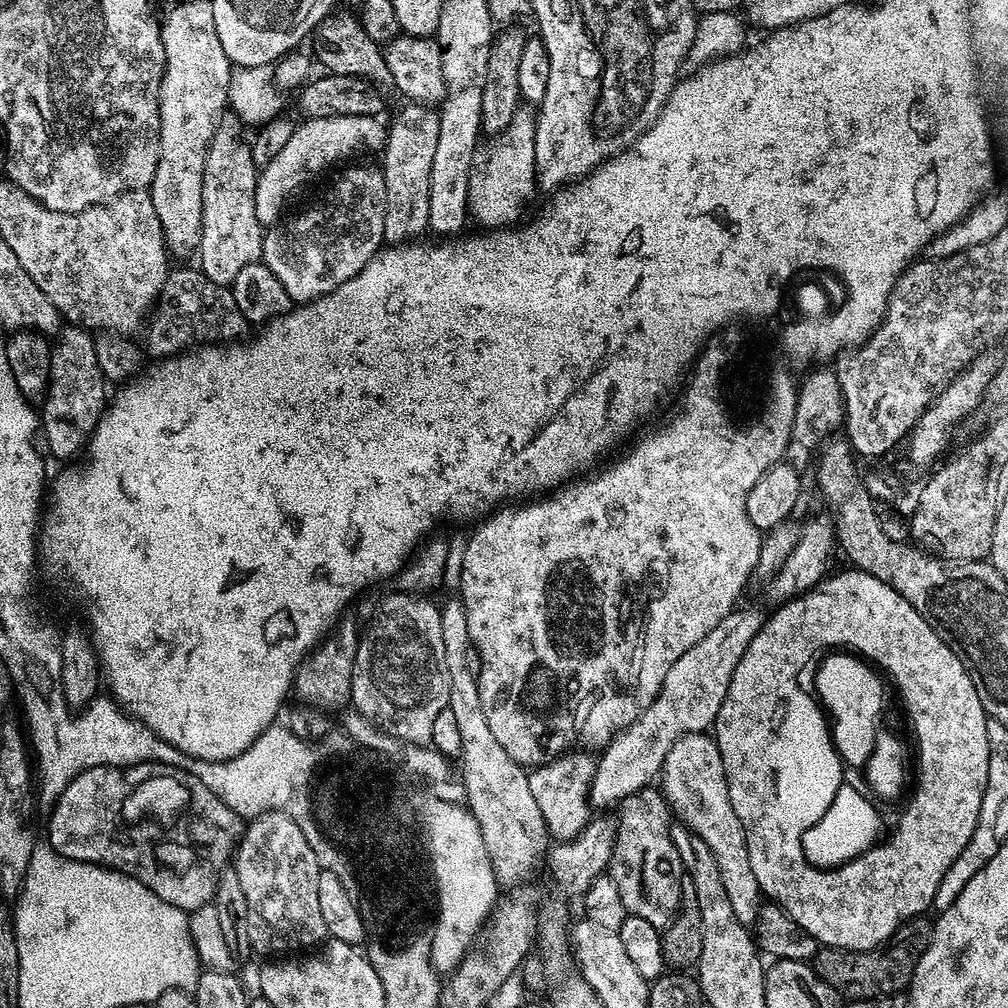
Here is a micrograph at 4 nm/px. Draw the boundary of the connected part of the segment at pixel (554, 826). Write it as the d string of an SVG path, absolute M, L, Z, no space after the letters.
M583 750L569 751L548 764L533 767L528 772L530 794L534 794L534 802L538 802L538 810L542 810L542 818L546 822L549 837L553 841L572 840L588 825L590 793L595 773L596 760Z

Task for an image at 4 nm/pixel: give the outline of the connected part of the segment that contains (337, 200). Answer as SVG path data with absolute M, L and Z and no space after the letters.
M379 167L346 169L321 204L306 209L297 220L269 227L263 233L262 263L282 282L293 302L316 300L334 291L357 276L381 251L385 198L386 182Z

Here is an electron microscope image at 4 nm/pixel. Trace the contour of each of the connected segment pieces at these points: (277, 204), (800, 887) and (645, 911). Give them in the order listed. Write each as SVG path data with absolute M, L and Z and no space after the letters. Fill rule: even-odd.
M314 116L303 122L305 124L296 124L294 134L290 134L290 142L282 146L280 153L259 169L254 203L258 222L263 226L275 225L281 219L279 216L284 203L319 172L326 171L331 164L355 152L379 153L386 139L385 125L380 125L381 121L374 116Z
M847 570L848 572L836 572L824 577L815 589L806 592L795 600L789 600L787 604L781 604L775 609L776 613L772 617L765 619L760 625L760 629L754 634L754 638L746 646L734 674L730 678L730 686L726 690L726 698L716 715L714 725L714 739L722 766L726 774L726 786L730 794L730 806L734 806L734 814L742 822L744 827L744 837L746 838L746 850L750 854L750 867L754 870L754 878L758 882L761 893L771 903L780 905L785 914L791 920L798 922L802 930L806 930L812 935L812 939L817 945L830 948L845 948L846 950L870 950L879 948L881 944L890 939L897 928L901 927L911 916L916 916L919 912L929 911L932 908L932 900L936 897L938 886L942 882L942 874L950 870L954 858L958 856L970 840L970 834L974 834L978 814L982 810L982 798L988 785L988 763L990 762L990 750L988 749L988 739L986 738L986 722L989 717L984 711L982 702L974 690L974 682L968 677L968 672L964 669L964 661L938 638L938 634L886 582L874 578L865 572ZM820 644L855 644L856 647L869 652L870 660L873 664L886 668L890 672L895 672L899 677L901 687L901 700L904 703L906 716L916 716L916 728L920 732L920 748L924 748L924 757L920 765L924 768L922 779L918 782L916 792L916 804L906 806L899 810L888 810L887 813L880 812L880 808L875 804L877 801L871 795L863 792L845 791L844 774L846 769L838 766L837 756L832 756L832 749L828 745L828 736L824 736L824 724L820 724L820 712L816 712L816 705L812 700L808 700L806 690L796 688L796 672L804 668L804 660L810 659L811 652L818 648Z
M649 786L620 801L615 812L612 853L606 874L618 886L618 898L622 898L627 915L644 918L663 930L680 907L680 886L686 876L670 838L668 803L655 787Z

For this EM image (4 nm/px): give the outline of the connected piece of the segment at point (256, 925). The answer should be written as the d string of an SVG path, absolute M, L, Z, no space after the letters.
M271 812L245 827L234 854L234 869L246 897L244 932L258 953L280 956L290 950L300 952L327 939L318 899L322 865L289 813Z

